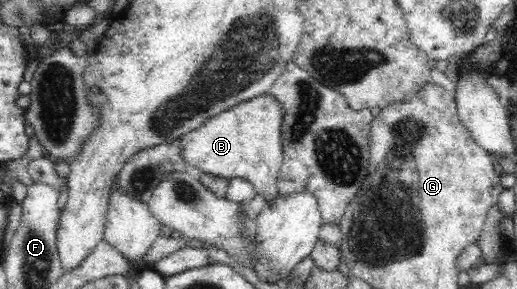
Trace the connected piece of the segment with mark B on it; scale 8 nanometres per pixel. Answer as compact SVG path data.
M268 93L261 94L206 120L199 128L180 137L176 144L180 147L184 163L195 173L251 181L259 196L266 200L266 206L272 206L279 195L277 176L283 160L282 116L283 109L279 104Z

